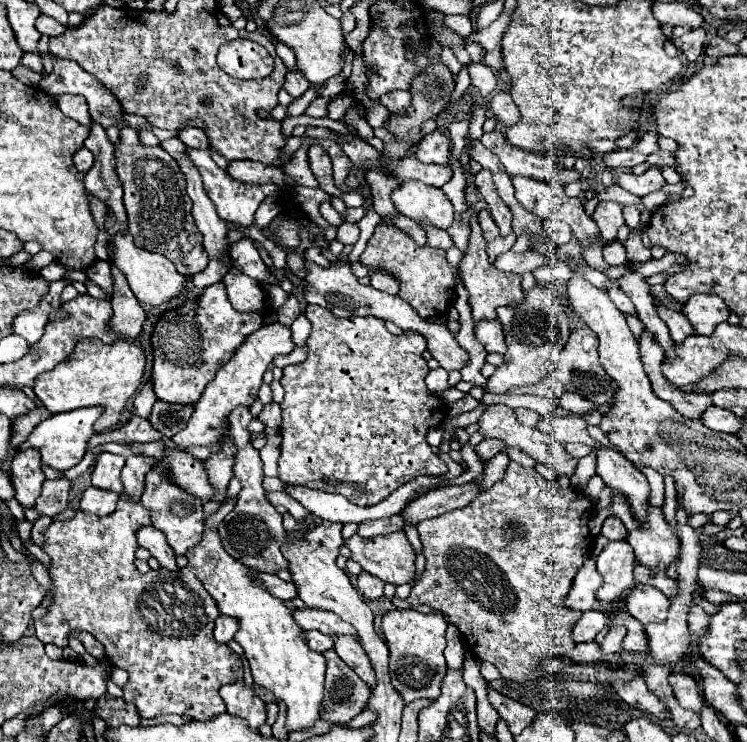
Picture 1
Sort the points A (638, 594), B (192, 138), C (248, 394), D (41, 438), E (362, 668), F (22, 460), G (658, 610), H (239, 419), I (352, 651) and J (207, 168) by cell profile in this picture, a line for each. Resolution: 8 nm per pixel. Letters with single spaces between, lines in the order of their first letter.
A G
B
C
D
E I
F
H
J

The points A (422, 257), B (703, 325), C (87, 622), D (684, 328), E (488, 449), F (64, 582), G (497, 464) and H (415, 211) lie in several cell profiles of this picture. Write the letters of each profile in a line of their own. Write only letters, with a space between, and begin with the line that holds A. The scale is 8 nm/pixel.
A
B
C F
D
E
G
H

